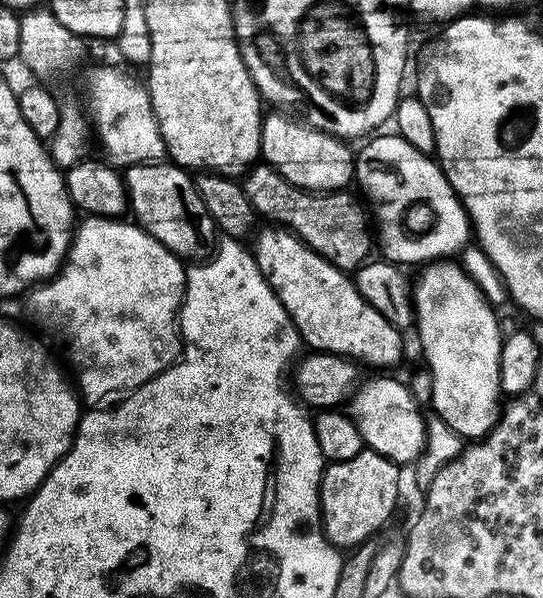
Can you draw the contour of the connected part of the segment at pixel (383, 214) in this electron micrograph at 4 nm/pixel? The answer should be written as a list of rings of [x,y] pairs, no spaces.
[[[380,135],[369,136],[363,142],[365,145],[361,147],[360,153],[358,149],[355,154],[354,181],[357,186],[360,184],[361,191],[368,196],[367,204],[374,218],[374,229],[376,233],[380,232],[380,249],[384,252],[381,253],[383,260],[401,267],[409,267],[408,265],[420,267],[425,263],[447,258],[451,254],[448,252],[456,245],[454,238],[447,237],[440,229],[420,229],[417,233],[411,233],[404,226],[404,212],[419,201],[424,205],[429,205],[433,215],[442,224],[451,223],[453,191],[448,186],[444,170],[429,154],[419,153],[413,145],[406,143],[404,137],[376,136]]]

